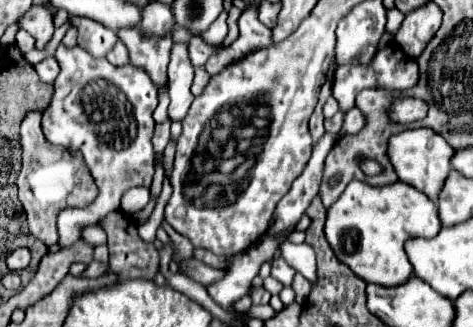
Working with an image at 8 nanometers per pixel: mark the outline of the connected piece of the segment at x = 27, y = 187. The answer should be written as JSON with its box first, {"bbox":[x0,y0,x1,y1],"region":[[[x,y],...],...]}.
{"bbox":[17,110,97,246],"region":[[[33,110],[27,112],[23,124],[21,124],[21,146],[23,146],[23,168],[17,178],[19,186],[19,200],[25,208],[29,230],[37,240],[41,240],[45,246],[57,244],[57,214],[67,208],[85,208],[97,198],[97,186],[95,180],[85,166],[81,156],[73,156],[67,148],[51,144],[41,130],[41,112]]]}

